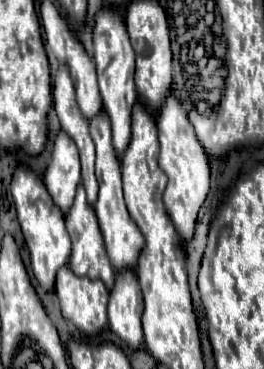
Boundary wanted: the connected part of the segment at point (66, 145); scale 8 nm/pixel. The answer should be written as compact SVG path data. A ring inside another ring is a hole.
M59 131L53 141L53 151L43 181L53 201L63 213L67 213L75 199L75 189L81 183L81 163L79 151L65 131Z

